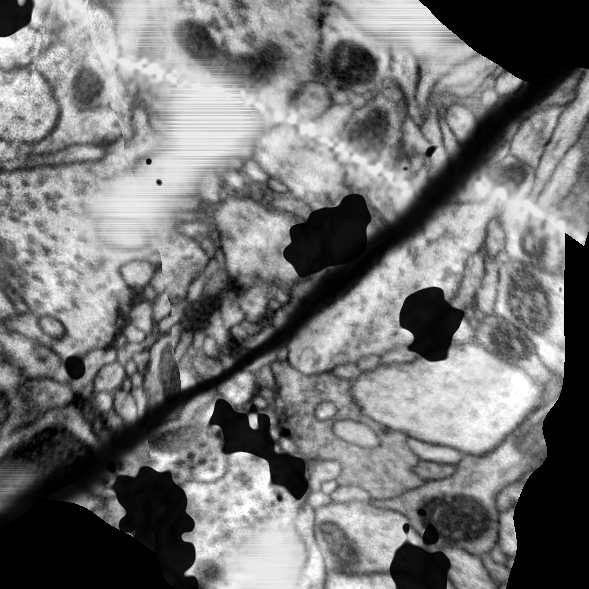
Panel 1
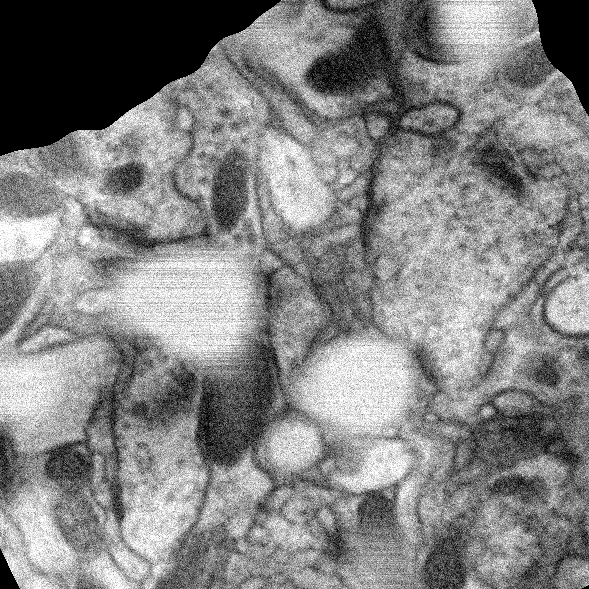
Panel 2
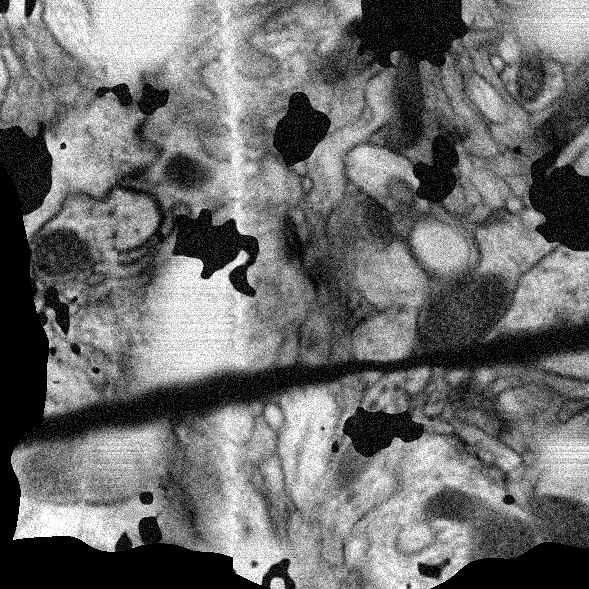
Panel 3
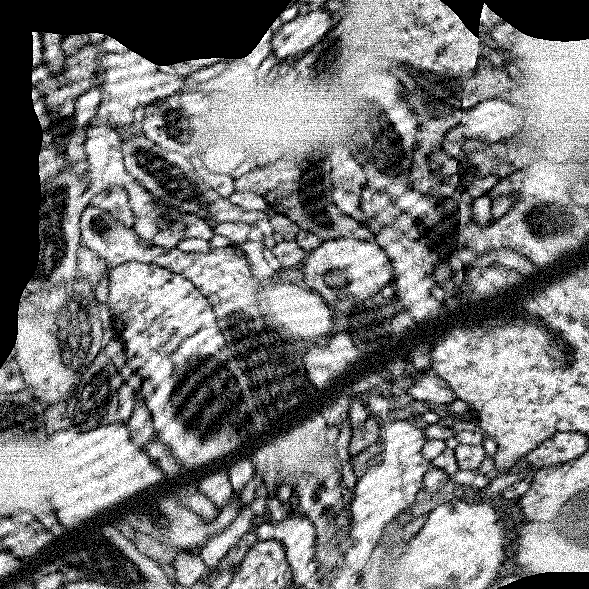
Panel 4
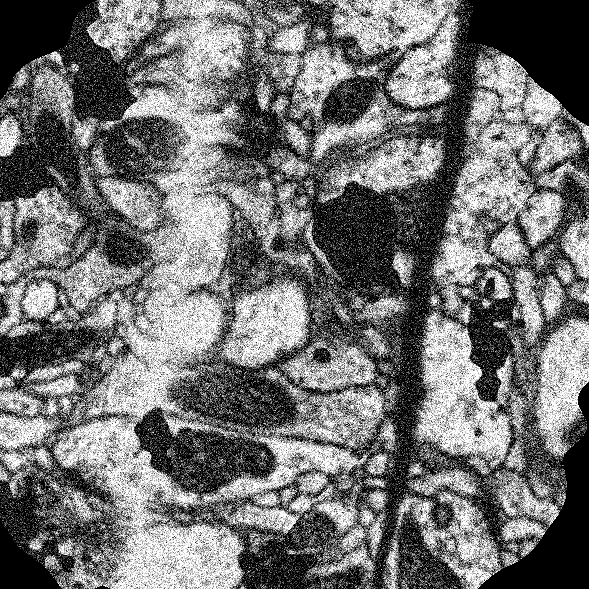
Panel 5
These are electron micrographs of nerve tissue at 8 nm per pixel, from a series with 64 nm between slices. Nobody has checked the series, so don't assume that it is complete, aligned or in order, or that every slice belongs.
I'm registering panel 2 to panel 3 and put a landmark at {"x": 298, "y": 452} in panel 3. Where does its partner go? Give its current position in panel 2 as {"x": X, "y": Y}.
{"x": 292, "y": 164}

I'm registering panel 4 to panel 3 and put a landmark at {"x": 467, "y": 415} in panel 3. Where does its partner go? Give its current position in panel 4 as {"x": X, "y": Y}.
{"x": 235, "y": 532}

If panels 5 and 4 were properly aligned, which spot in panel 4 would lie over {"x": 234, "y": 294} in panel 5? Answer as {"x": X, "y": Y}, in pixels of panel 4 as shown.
{"x": 340, "y": 335}

